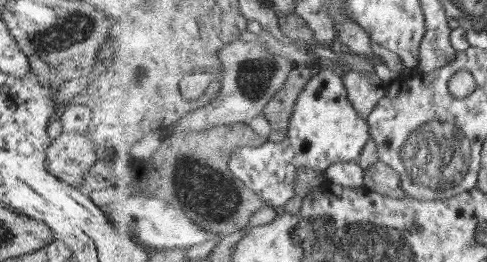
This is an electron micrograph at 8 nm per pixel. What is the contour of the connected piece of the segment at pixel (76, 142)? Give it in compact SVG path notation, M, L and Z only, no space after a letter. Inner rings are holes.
M88 131L77 134L61 133L52 138L44 151L44 167L55 178L76 189L87 175L94 178L88 171L93 162L95 154L88 139Z

